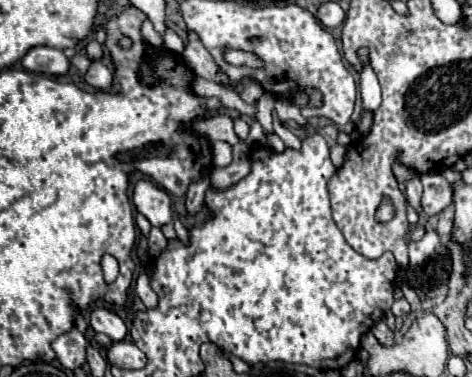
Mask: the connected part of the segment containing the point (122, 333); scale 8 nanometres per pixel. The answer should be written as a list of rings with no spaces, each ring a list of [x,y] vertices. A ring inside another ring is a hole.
[[[96,308],[90,312],[90,326],[96,330],[96,332],[104,332],[108,334],[114,342],[118,340],[124,340],[128,330],[126,330],[126,324],[122,322],[122,318],[108,310],[108,308]]]

